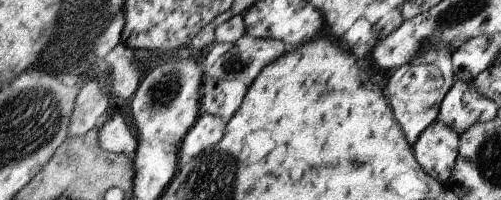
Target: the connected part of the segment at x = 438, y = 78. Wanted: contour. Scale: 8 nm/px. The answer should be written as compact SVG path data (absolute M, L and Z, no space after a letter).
M441 46L423 48L417 52L417 56L409 64L403 64L385 80L387 98L389 98L391 108L394 109L394 116L402 125L403 133L406 134L410 144L415 144L421 132L438 120L440 106L455 82L452 62L455 49L455 47L441 48Z

